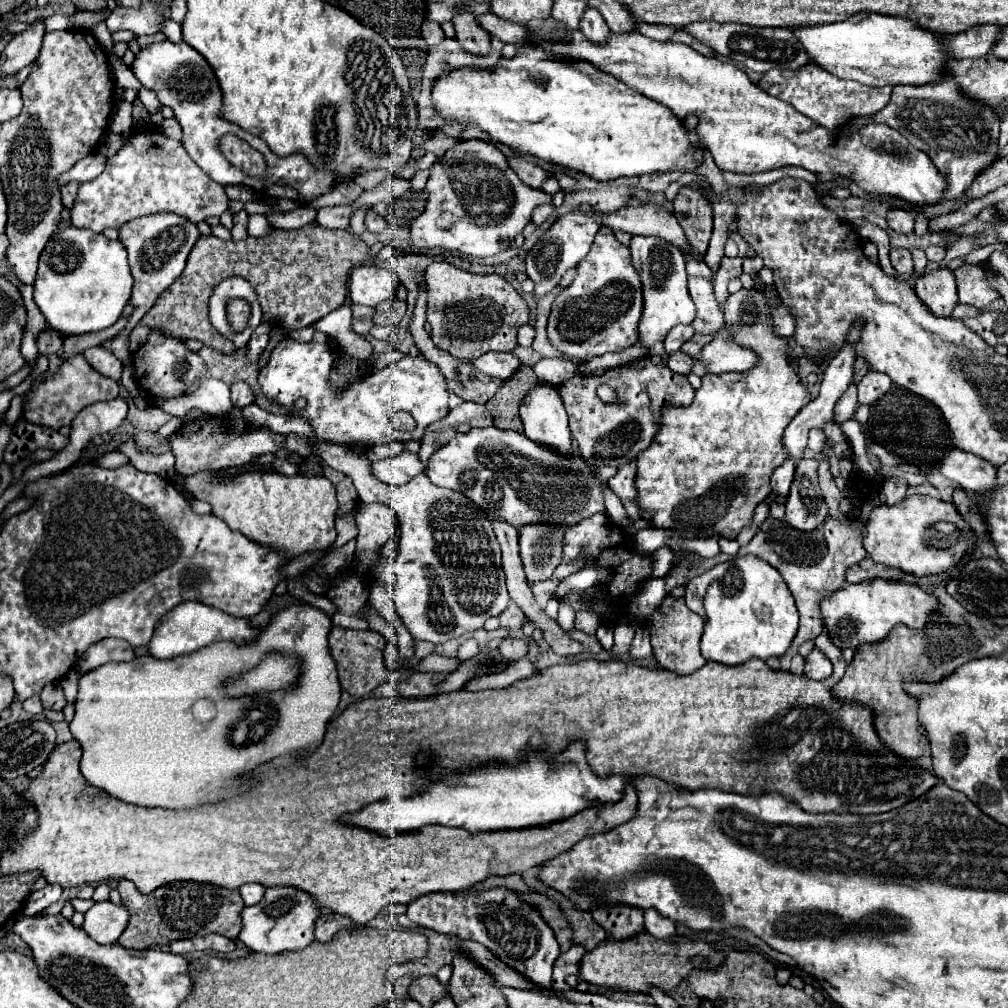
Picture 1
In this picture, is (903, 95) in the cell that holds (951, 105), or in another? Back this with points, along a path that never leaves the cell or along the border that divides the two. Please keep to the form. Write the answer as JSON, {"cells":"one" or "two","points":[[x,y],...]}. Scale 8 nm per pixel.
{"cells":"one","points":[[948,97]]}

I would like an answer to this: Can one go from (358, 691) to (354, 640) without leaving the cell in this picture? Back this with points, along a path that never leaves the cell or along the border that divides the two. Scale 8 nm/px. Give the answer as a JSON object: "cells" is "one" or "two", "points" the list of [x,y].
{"cells":"one","points":[[357,666]]}

